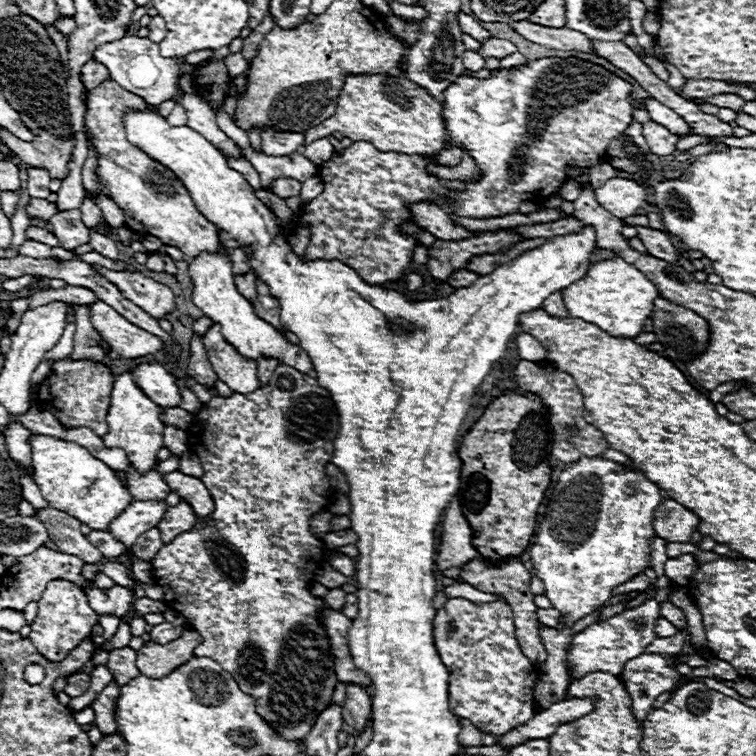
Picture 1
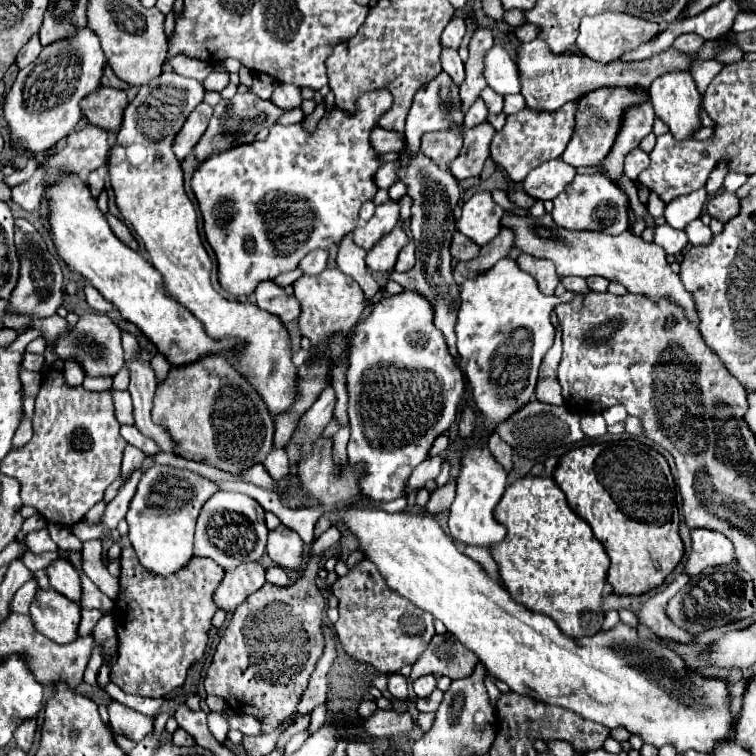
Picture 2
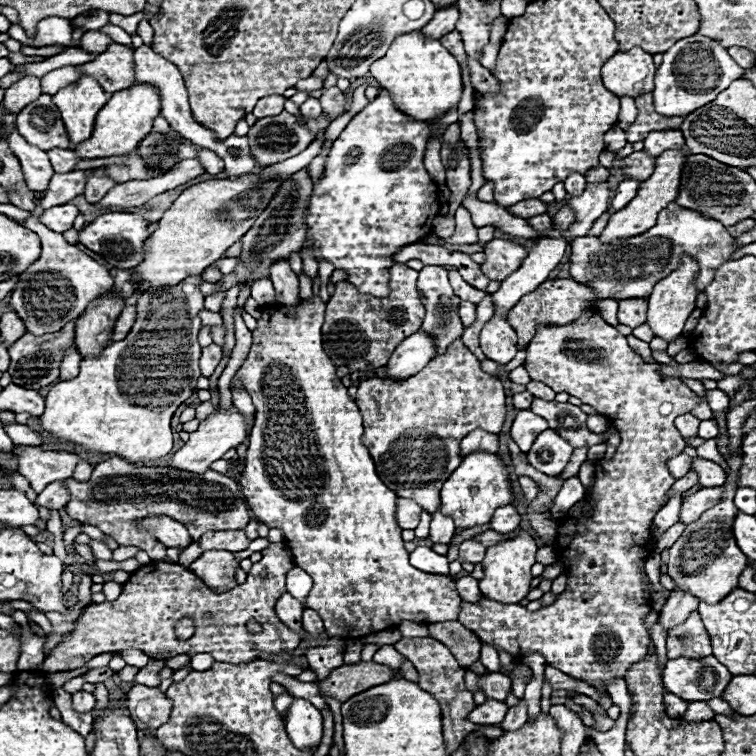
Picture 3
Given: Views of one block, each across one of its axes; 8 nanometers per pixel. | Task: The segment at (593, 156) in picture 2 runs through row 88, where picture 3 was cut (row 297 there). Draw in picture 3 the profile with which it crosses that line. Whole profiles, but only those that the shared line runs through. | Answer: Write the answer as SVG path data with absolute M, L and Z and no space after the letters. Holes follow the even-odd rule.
M668 204L656 220L656 226L642 236L632 236L630 240L612 240L610 244L600 242L596 236L578 238L572 242L572 256L570 256L570 274L572 280L580 284L590 284L598 298L648 298L654 284L674 272L680 264L680 256L688 252L700 262L700 272L696 278L696 286L704 290L710 284L714 270L728 262L730 256L736 252L734 238L726 232L726 228L712 218L704 218L696 210L682 208L678 204Z

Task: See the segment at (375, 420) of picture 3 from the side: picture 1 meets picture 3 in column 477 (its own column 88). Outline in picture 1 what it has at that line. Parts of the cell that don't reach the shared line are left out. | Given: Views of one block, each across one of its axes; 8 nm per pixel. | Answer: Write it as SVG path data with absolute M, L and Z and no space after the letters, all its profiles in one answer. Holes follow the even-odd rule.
M66 356L64 360L54 362L50 368L50 376L40 382L38 404L44 410L52 412L64 428L90 428L98 436L104 436L108 432L106 416L110 408L112 380L114 376L104 364L98 364L90 358L72 360L70 356Z

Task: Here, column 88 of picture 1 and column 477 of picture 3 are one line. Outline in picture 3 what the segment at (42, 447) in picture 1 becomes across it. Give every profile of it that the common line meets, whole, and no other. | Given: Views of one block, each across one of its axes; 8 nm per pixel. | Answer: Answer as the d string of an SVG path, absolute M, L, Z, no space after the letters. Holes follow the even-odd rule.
M474 452L462 460L462 464L454 470L454 474L446 480L442 488L442 514L454 520L456 528L476 528L480 524L490 522L496 508L512 502L510 478L506 472L506 464L498 454Z

